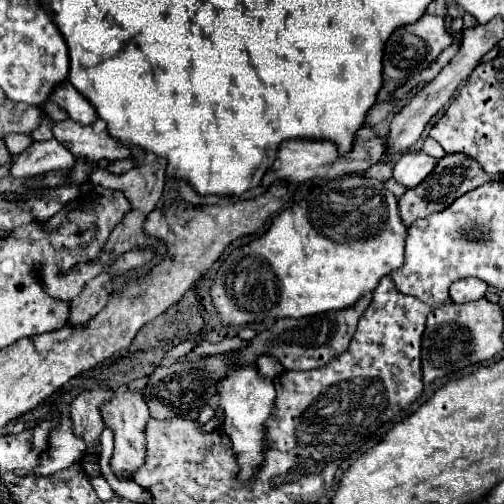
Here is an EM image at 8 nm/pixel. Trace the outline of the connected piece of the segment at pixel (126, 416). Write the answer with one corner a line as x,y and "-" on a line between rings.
118,392
110,402
102,406
104,412
104,424
114,430
114,454
110,458
112,472
116,474
118,480
132,480
132,472
144,464
146,456
146,436
144,436
144,426
150,420
148,406
142,398
142,392

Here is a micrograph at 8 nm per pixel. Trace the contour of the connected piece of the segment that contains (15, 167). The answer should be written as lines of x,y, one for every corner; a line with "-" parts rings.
52,138
48,142
32,142
30,148
14,156
10,174
12,178
32,178
54,170
68,170
74,164
74,156
56,138

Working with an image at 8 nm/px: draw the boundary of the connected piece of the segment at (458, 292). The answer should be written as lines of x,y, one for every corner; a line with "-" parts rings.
462,278
462,280
456,280
452,286
450,286
450,298
452,302
472,302
472,300
480,300
488,290
488,284
484,284
482,280
476,280
476,278

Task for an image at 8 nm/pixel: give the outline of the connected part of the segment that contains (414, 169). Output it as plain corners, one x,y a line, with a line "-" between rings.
408,152
394,165
392,177
406,188
418,186
436,166
436,158
424,152

